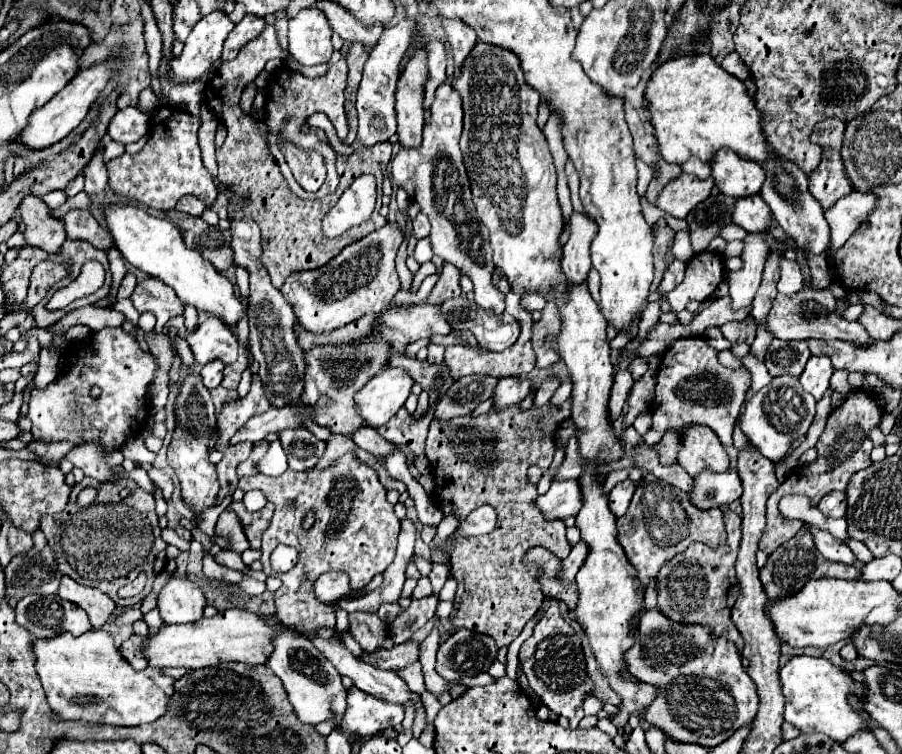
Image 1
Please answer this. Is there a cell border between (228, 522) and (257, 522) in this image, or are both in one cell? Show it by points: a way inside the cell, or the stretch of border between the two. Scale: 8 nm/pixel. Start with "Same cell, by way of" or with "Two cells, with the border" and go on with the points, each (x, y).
Two cells, with the border (229, 508), (232, 509), (242, 521), (246, 537), (250, 542), (250, 548)

